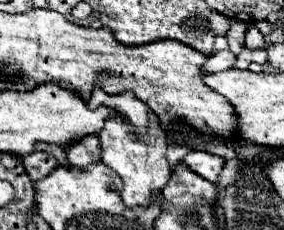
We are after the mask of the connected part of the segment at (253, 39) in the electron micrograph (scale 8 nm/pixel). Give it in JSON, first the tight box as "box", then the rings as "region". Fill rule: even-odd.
{"box":[245,25,267,51],"region":[[[251,25],[251,29],[245,35],[245,47],[255,51],[255,49],[265,49],[267,46],[266,39],[259,33],[259,29],[255,25]]]}

